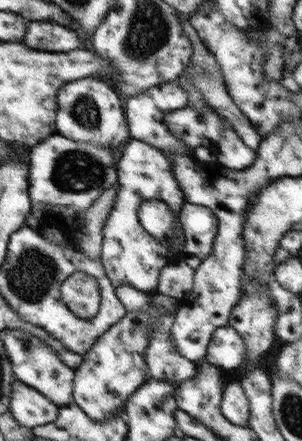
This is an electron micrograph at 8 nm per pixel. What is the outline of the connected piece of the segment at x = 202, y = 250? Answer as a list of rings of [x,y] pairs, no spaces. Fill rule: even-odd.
[[[186,206],[179,214],[179,225],[185,236],[185,262],[196,270],[212,254],[218,220],[209,209]]]

